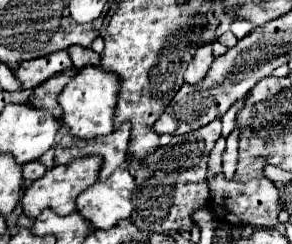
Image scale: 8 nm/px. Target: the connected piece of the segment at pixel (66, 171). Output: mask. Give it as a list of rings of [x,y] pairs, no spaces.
[[[90,155],[90,157],[82,157],[82,159],[74,159],[68,165],[54,165],[52,169],[46,171],[46,175],[38,181],[34,181],[24,197],[22,197],[22,207],[24,213],[28,217],[38,217],[42,213],[42,209],[50,207],[54,209],[58,215],[68,215],[70,211],[74,211],[74,203],[80,191],[84,191],[86,187],[90,187],[92,183],[98,181],[98,167],[102,167],[102,157],[98,155]]]

